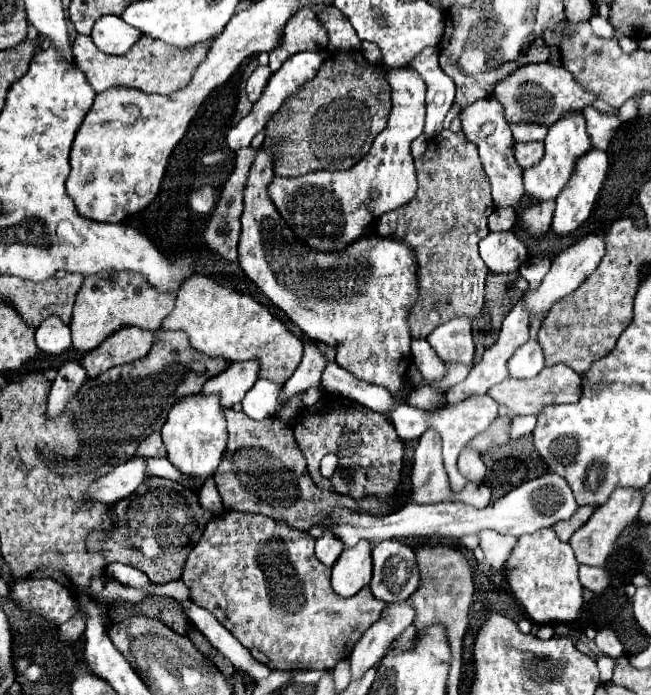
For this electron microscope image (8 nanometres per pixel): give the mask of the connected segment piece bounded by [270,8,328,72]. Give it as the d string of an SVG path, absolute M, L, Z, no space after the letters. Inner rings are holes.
M300 8L294 18L284 28L284 40L278 48L270 52L270 68L276 72L286 58L292 54L310 50L310 52L324 52L328 46L326 30L318 26L316 12L312 8Z

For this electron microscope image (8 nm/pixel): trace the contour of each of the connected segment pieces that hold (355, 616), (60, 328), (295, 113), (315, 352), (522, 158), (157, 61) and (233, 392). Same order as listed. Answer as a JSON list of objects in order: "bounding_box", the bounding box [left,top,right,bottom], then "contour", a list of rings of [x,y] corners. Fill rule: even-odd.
[{"bounding_box":[182,510,384,670],"contour":[[[226,510],[208,522],[200,542],[186,560],[182,580],[192,590],[192,602],[212,612],[258,662],[274,670],[334,668],[342,658],[350,656],[360,634],[380,618],[384,608],[384,602],[376,600],[368,586],[356,596],[338,596],[330,586],[330,568],[314,554],[314,538],[310,534],[262,514],[242,514],[234,510]]]},{"bounding_box":[36,316,72,354],"contour":[[[58,316],[46,318],[36,328],[36,344],[46,354],[62,354],[72,346],[68,324],[64,324]]]},{"bounding_box":[264,50,390,176],"contour":[[[360,50],[332,54],[318,74],[294,94],[266,124],[264,148],[274,156],[278,176],[302,176],[316,170],[348,170],[386,128],[390,114],[390,86],[384,74],[366,64]]]},{"bounding_box":[278,340,328,408],"contour":[[[302,340],[302,342],[304,342],[302,362],[296,368],[296,372],[292,374],[292,378],[286,382],[284,392],[280,396],[280,402],[278,402],[278,408],[284,406],[294,394],[308,390],[310,386],[318,386],[320,384],[320,374],[326,368],[328,360],[326,360],[324,352],[318,350],[318,346],[312,344],[312,342],[306,342],[306,340]]]},{"bounding_box":[514,142,544,168],"contour":[[[514,142],[514,160],[520,168],[530,168],[534,166],[544,154],[544,144],[542,142]]]},{"bounding_box":[74,34,214,94],"contour":[[[78,34],[74,40],[74,60],[80,66],[80,70],[86,74],[88,82],[94,86],[96,92],[102,92],[110,86],[130,86],[130,88],[138,88],[142,92],[158,92],[158,94],[172,94],[178,90],[184,90],[194,76],[194,70],[198,68],[198,64],[202,62],[202,58],[206,58],[210,46],[212,46],[214,38],[204,40],[200,44],[190,46],[188,50],[180,50],[174,48],[162,40],[154,40],[150,36],[140,36],[140,40],[122,56],[108,56],[102,54],[90,36]]]},{"bounding_box":[204,360,260,408],"contour":[[[246,360],[246,362],[232,362],[224,372],[210,378],[204,384],[204,394],[218,394],[222,408],[230,408],[232,404],[240,402],[246,392],[254,386],[258,380],[260,364],[258,360]]]}]

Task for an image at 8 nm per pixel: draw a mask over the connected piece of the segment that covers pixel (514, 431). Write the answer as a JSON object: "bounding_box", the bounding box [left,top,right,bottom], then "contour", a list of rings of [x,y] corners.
{"bounding_box":[508,416,536,440],"contour":[[[514,416],[510,420],[510,426],[508,426],[508,436],[512,440],[518,440],[520,436],[524,434],[530,434],[536,426],[536,418],[534,416]]]}

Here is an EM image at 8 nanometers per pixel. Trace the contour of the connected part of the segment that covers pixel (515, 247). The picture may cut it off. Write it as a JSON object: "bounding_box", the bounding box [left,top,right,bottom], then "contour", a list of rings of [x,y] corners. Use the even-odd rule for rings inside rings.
{"bounding_box":[480,232,526,272],"contour":[[[490,232],[480,240],[480,256],[490,272],[516,272],[526,260],[526,246],[514,236],[514,232]]]}

